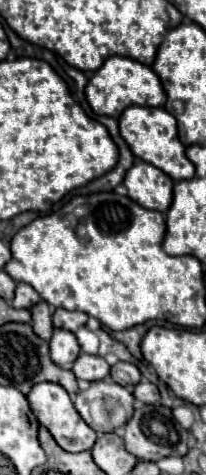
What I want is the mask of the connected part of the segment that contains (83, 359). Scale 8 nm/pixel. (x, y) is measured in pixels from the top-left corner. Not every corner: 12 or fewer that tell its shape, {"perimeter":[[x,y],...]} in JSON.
{"perimeter":[[81,354],[73,364],[77,378],[109,378],[111,366],[101,356]]}

